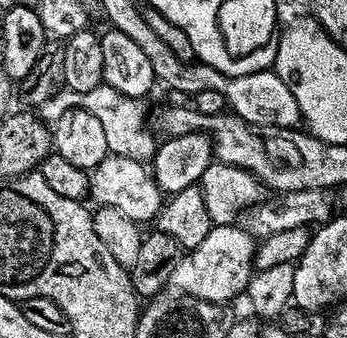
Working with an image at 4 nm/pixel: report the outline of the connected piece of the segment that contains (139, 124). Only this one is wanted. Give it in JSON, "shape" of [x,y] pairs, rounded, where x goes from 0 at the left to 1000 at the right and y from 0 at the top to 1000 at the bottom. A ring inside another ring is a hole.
{"shape":[[[294,246],[271,266],[245,272],[179,266],[156,290],[110,311],[110,340],[130,361],[159,361],[167,349],[179,349],[179,337],[199,320],[242,320],[259,337],[271,337],[282,361],[294,361],[294,385],[305,396],[305,432],[320,459],[427,479],[450,459],[455,426],[452,417],[438,417],[444,391],[421,364],[432,331],[427,337],[427,320],[415,305],[412,293],[386,284],[346,284],[340,266],[329,266],[314,249]]]}

